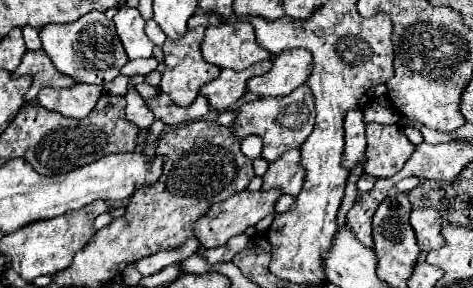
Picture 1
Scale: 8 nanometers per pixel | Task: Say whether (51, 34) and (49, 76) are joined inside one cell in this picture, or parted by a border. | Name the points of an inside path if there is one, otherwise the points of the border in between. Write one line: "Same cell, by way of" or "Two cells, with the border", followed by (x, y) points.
Two cells, with the border (42, 49), (52, 60), (54, 67), (59, 72), (70, 76), (78, 83)

